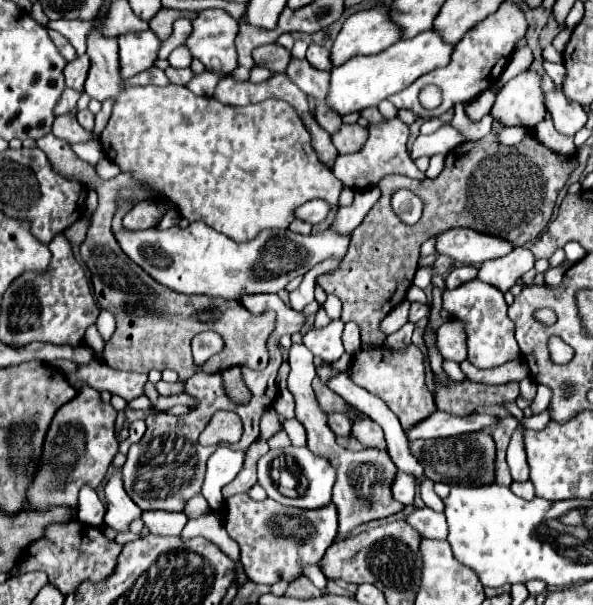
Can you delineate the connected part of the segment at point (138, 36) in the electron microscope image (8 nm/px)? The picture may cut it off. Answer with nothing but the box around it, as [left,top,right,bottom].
[119,29,161,79]

